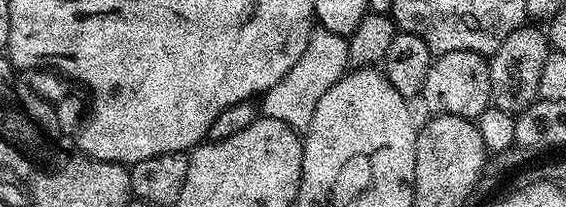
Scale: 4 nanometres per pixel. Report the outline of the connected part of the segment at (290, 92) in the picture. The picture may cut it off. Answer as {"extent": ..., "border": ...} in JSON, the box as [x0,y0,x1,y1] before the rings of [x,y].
{"extent":[261,26,350,131],"border":[[[323,26],[312,28],[309,43],[305,51],[301,51],[301,59],[285,71],[285,75],[273,87],[269,87],[261,97],[262,116],[269,119],[281,119],[290,129],[305,131],[309,123],[313,123],[313,115],[317,111],[317,103],[321,103],[325,91],[333,87],[348,72],[350,47],[348,38],[337,35]]]}

